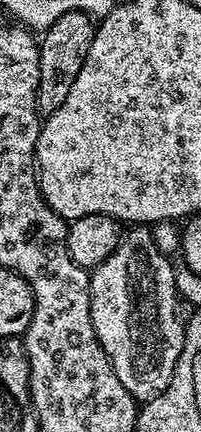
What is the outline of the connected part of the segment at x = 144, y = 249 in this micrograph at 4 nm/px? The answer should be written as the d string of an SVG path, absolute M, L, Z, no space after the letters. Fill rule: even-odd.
M133 225L122 234L119 245L111 253L111 257L107 257L107 261L103 261L98 267L92 268L89 276L89 296L91 297L91 321L95 325L95 333L99 345L103 345L103 349L109 354L111 365L115 369L115 377L119 377L119 381L123 381L123 389L127 389L127 393L131 393L133 398L138 401L148 401L154 399L159 393L163 393L163 389L167 389L167 385L171 381L171 377L175 373L175 365L179 361L179 353L183 349L183 341L185 340L185 328L182 320L177 320L177 303L179 304L179 296L177 294L177 271L175 267L169 264L167 256L161 252L159 244L153 240L153 235L148 226Z

